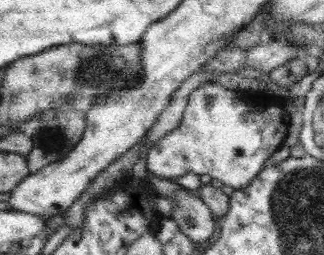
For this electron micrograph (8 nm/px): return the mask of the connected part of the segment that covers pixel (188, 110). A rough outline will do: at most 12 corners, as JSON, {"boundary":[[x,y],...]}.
{"boundary":[[217,82],[148,150],[170,180],[241,189],[285,145],[288,113]]}

